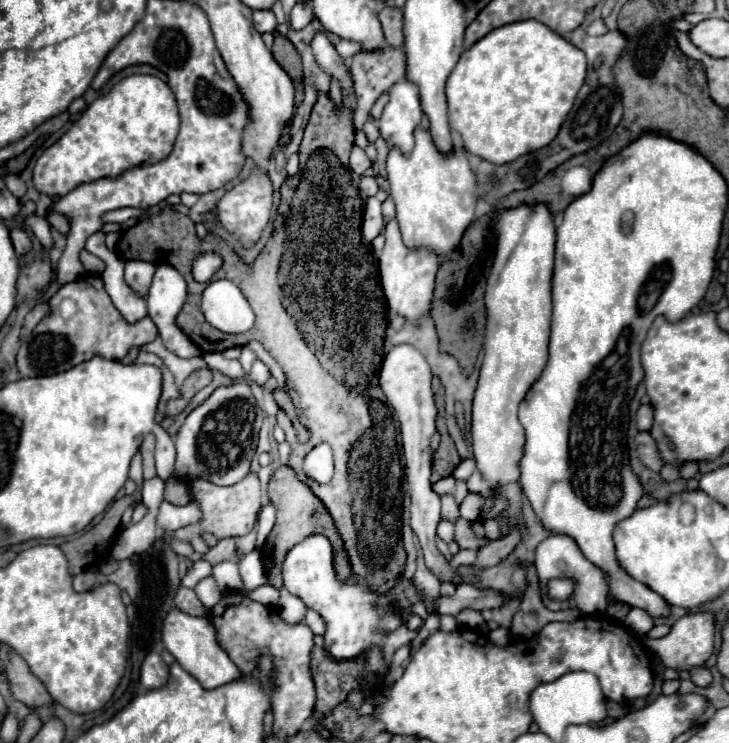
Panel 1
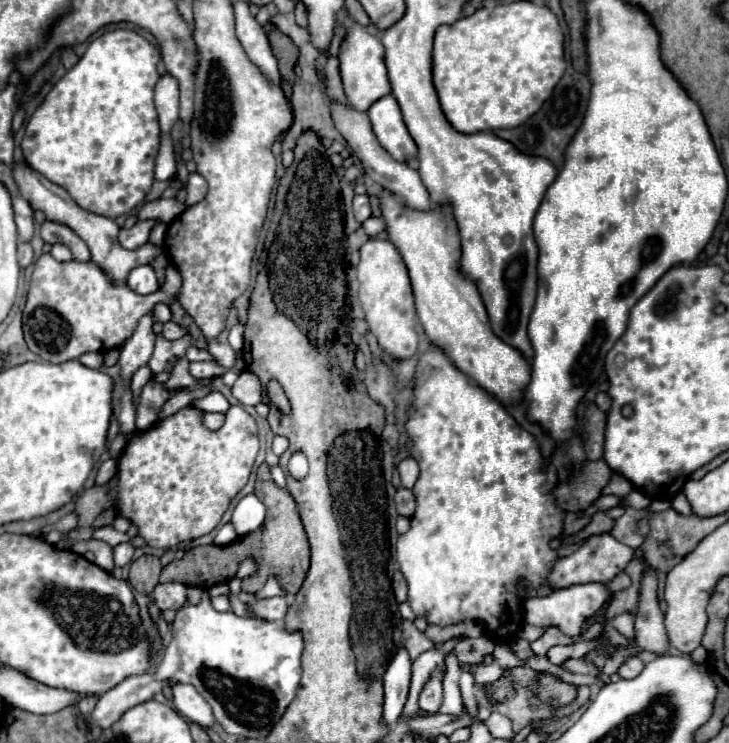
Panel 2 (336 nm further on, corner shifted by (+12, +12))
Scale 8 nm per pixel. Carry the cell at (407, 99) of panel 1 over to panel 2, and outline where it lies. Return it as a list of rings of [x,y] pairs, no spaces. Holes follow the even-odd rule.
[[[392,94],[376,100],[368,110],[372,130],[380,142],[380,146],[398,162],[408,162],[416,156],[416,144],[412,136],[408,136],[406,124],[400,116],[400,106]]]

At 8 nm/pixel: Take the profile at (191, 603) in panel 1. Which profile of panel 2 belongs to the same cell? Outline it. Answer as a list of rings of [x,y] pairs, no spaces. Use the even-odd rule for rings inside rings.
[[[166,582],[166,584],[158,584],[152,590],[152,598],[156,602],[156,606],[164,612],[164,610],[180,610],[182,606],[186,606],[188,600],[188,586],[180,584],[180,582]]]

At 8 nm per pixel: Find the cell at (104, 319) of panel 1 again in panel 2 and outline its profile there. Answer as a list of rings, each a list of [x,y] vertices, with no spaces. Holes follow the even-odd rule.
[[[42,254],[34,264],[34,274],[30,280],[28,300],[22,312],[22,328],[24,328],[24,340],[30,348],[30,352],[38,354],[44,362],[60,364],[68,360],[76,360],[86,352],[106,352],[110,348],[122,348],[122,344],[134,334],[138,320],[150,310],[162,302],[170,304],[174,298],[178,298],[182,288],[182,276],[176,266],[168,266],[166,272],[166,284],[158,288],[156,292],[142,296],[132,292],[128,286],[116,286],[110,276],[96,264],[96,262],[58,262],[50,254]]]

